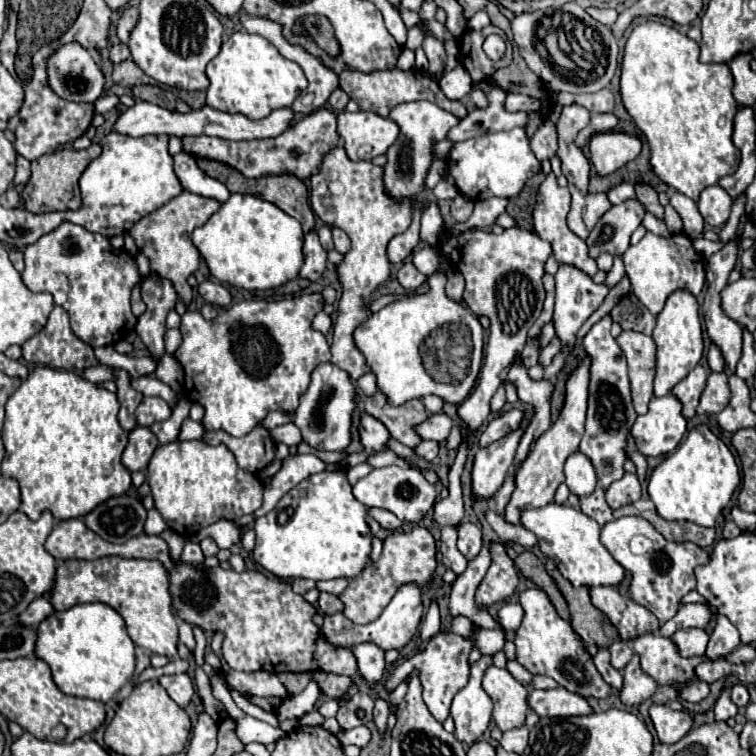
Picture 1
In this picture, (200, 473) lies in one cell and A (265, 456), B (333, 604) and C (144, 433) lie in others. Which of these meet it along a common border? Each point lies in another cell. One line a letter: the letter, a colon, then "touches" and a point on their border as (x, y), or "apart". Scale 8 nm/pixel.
A: touches (232, 455)
B: apart
C: touches (150, 458)

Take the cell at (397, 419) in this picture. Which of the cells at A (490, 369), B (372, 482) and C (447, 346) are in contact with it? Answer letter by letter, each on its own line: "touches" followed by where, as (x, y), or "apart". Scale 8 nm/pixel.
A: apart
B: apart
C: touches (391, 402)

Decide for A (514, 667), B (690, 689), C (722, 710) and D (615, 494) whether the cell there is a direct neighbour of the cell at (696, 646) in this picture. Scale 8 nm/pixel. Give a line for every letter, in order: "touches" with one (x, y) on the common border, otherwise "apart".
A: apart
B: apart
C: apart
D: apart

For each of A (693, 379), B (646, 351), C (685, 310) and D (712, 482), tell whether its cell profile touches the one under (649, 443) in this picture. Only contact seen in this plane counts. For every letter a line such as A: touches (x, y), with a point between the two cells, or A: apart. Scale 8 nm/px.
A: touches (680, 405)
B: touches (647, 407)
C: touches (662, 395)
D: touches (679, 443)

